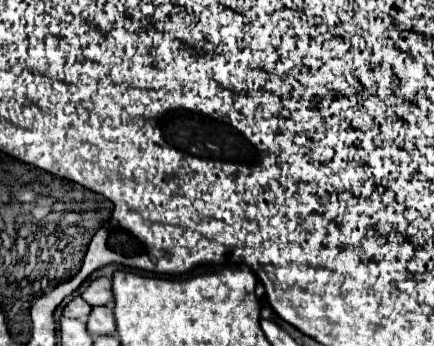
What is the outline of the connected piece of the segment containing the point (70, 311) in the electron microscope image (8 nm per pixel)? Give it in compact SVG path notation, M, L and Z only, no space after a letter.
M75 296L63 308L63 316L67 316L67 318L81 318L81 320L85 320L89 312L91 312L91 306L87 302L83 302L83 298L79 298L79 296Z

